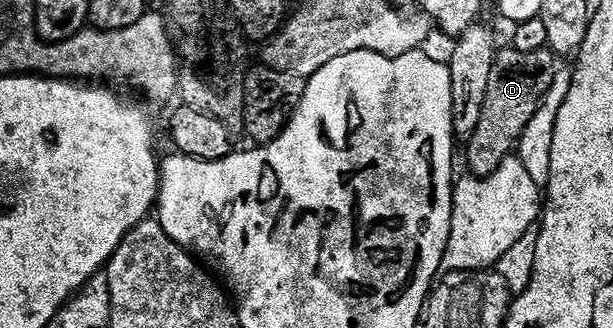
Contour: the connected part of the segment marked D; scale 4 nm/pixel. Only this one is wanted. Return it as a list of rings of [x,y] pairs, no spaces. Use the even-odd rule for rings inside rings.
[[[501,50],[497,54],[490,73],[490,85],[486,89],[486,101],[482,105],[482,117],[478,117],[478,125],[466,143],[469,167],[467,170],[473,176],[494,173],[519,148],[526,125],[530,125],[530,119],[534,117],[534,113],[538,113],[550,85],[554,85],[558,59],[551,50],[534,53],[507,50]]]

